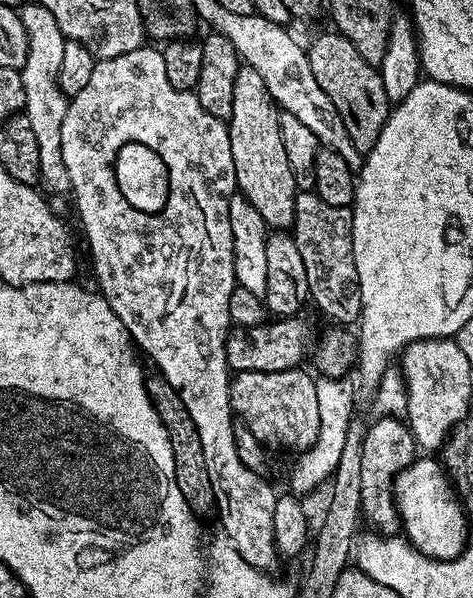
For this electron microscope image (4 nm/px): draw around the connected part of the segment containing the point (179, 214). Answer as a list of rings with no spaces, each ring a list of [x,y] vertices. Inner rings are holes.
[[[146,44],[139,47],[135,52],[123,52],[119,56],[114,58],[103,58],[97,61],[94,61],[93,71],[91,72],[91,81],[85,85],[83,92],[72,95],[68,99],[69,107],[67,108],[67,116],[63,116],[63,128],[61,129],[61,151],[63,152],[63,164],[67,169],[69,169],[69,184],[71,187],[71,194],[74,194],[77,197],[77,214],[81,217],[81,226],[85,229],[85,238],[89,241],[89,254],[93,257],[93,274],[97,277],[97,286],[96,289],[104,296],[107,300],[107,304],[111,304],[111,308],[115,312],[115,316],[119,316],[119,320],[123,320],[125,329],[128,330],[130,338],[133,339],[134,343],[143,351],[145,349],[145,354],[154,362],[156,369],[165,377],[165,379],[171,384],[171,388],[175,388],[175,392],[183,400],[183,404],[187,408],[187,412],[191,412],[191,420],[195,424],[197,429],[197,435],[199,440],[203,444],[203,460],[205,465],[203,467],[204,473],[211,480],[211,488],[213,489],[213,501],[215,503],[216,513],[221,513],[221,526],[225,531],[223,531],[224,537],[227,539],[230,546],[234,546],[239,552],[239,556],[243,560],[247,560],[247,564],[251,564],[257,570],[264,570],[266,572],[272,571],[272,566],[279,561],[279,555],[277,552],[277,545],[275,544],[275,532],[273,531],[273,521],[275,520],[275,504],[279,497],[278,491],[275,492],[269,487],[268,477],[256,474],[251,472],[251,468],[247,468],[247,464],[243,464],[243,460],[239,460],[239,452],[235,452],[235,436],[233,435],[233,424],[235,421],[235,415],[231,404],[229,403],[229,383],[231,381],[231,371],[229,368],[229,361],[225,355],[225,340],[231,329],[231,323],[229,320],[229,301],[231,300],[231,292],[235,285],[235,279],[233,277],[233,241],[231,240],[231,220],[229,219],[229,202],[235,196],[235,191],[237,190],[237,177],[235,176],[235,160],[231,160],[231,136],[229,135],[228,125],[222,119],[211,116],[211,112],[207,112],[207,108],[203,108],[203,104],[199,104],[196,93],[193,90],[180,90],[175,88],[167,80],[167,72],[163,65],[163,56],[161,55],[161,50],[155,48],[152,50],[152,45]],[[132,142],[138,142],[141,146],[146,146],[151,148],[151,152],[155,152],[155,156],[159,156],[159,160],[163,160],[163,164],[167,168],[167,178],[165,183],[167,184],[167,196],[163,196],[159,202],[150,203],[143,206],[137,206],[134,203],[128,201],[124,198],[120,192],[117,191],[117,181],[115,180],[115,172],[113,171],[113,165],[117,159],[117,154],[123,149],[127,144]]]

